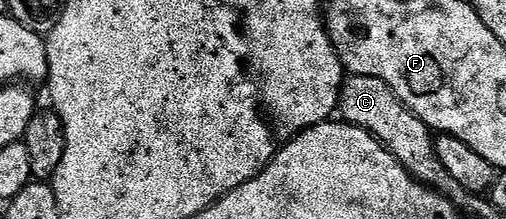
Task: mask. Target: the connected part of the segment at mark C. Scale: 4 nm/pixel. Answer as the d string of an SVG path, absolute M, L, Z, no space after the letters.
M348 75L340 85L338 102L340 102L339 118L358 129L368 131L373 139L383 143L385 148L391 151L396 162L400 163L413 179L417 179L425 187L443 193L453 201L459 200L462 189L446 173L446 169L442 169L442 163L436 156L433 132L405 109L384 81L378 81L378 77Z

